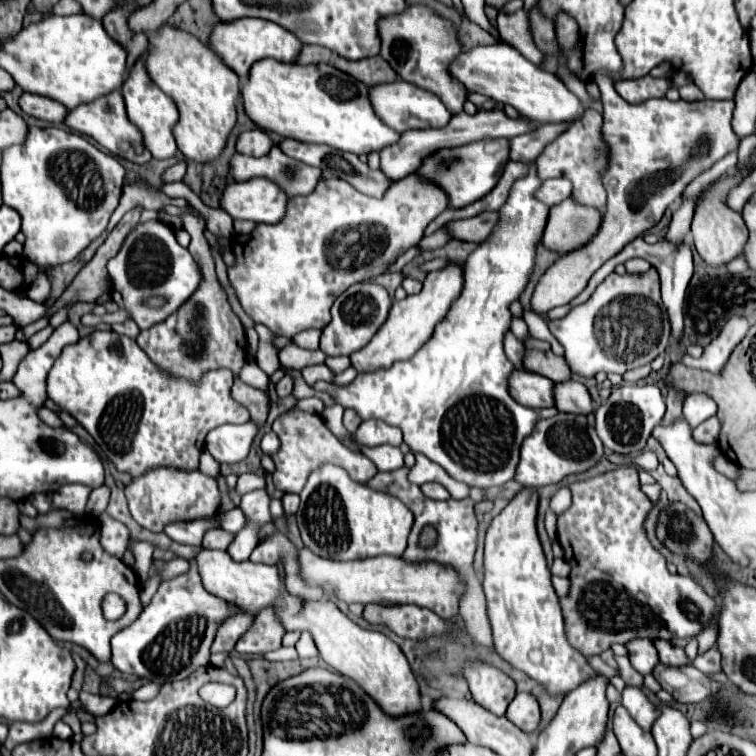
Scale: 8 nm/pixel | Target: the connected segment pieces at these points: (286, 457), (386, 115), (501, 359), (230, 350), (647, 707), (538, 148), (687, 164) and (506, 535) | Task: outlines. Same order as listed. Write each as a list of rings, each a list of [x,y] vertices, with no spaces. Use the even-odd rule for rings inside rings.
[[[305,411],[283,413],[279,419],[275,419],[273,431],[277,433],[277,437],[281,441],[281,447],[271,455],[271,459],[275,463],[273,483],[283,493],[301,493],[301,489],[307,483],[307,475],[311,475],[311,471],[315,471],[315,467],[319,467],[319,463],[335,463],[335,465],[343,467],[351,475],[351,479],[355,479],[357,483],[367,483],[377,473],[377,467],[365,455],[343,447],[337,441],[337,437],[325,427],[325,423],[319,415],[305,413]]]
[[[401,79],[389,85],[383,83],[383,87],[371,87],[371,107],[375,107],[375,115],[379,115],[379,119],[383,119],[387,127],[397,129],[401,133],[409,129],[445,127],[451,119],[451,113],[447,111],[447,107],[441,103],[439,97]]]
[[[531,165],[529,175],[513,185],[507,203],[499,209],[499,225],[493,229],[489,239],[469,255],[465,263],[465,287],[459,299],[455,299],[447,315],[435,325],[431,339],[423,343],[423,347],[411,359],[393,363],[393,367],[385,371],[357,375],[347,387],[335,387],[325,381],[315,385],[319,391],[329,391],[337,403],[343,405],[343,409],[353,409],[363,421],[381,419],[399,427],[413,453],[423,453],[431,461],[439,463],[455,481],[463,481],[469,487],[487,489],[513,479],[519,463],[519,447],[539,419],[535,409],[519,405],[509,395],[507,379],[513,371],[513,363],[503,351],[503,335],[511,325],[509,305],[511,301],[519,299],[529,281],[535,265],[535,243],[541,239],[547,223],[547,205],[533,197],[539,185],[541,181],[535,175],[535,165]]]
[[[185,215],[181,219],[183,219],[183,227],[191,235],[189,253],[193,255],[195,263],[201,269],[203,283],[199,283],[195,295],[191,295],[191,299],[187,299],[187,303],[183,303],[183,307],[179,307],[175,315],[169,315],[163,323],[155,323],[153,327],[141,331],[137,343],[149,355],[149,359],[157,363],[157,367],[167,371],[175,379],[187,379],[191,383],[199,383],[199,379],[207,371],[221,367],[231,369],[237,375],[249,355],[245,343],[245,329],[237,319],[237,315],[231,311],[227,295],[217,281],[209,243],[203,235],[205,231],[203,219],[193,215]]]
[[[625,687],[623,691],[623,705],[631,713],[631,717],[645,729],[651,731],[651,723],[659,717],[659,709],[637,689],[637,687]]]
[[[539,123],[535,131],[511,139],[511,159],[533,163],[537,155],[543,151],[543,147],[551,143],[551,139],[567,131],[567,127],[569,127],[567,123]]]
[[[597,71],[595,83],[601,89],[601,101],[603,101],[603,141],[607,143],[609,155],[607,155],[607,175],[603,175],[603,187],[607,187],[607,209],[603,217],[603,227],[599,227],[599,235],[587,243],[587,247],[579,247],[579,251],[571,251],[571,255],[563,255],[563,259],[557,259],[539,279],[533,297],[531,297],[531,309],[539,315],[551,311],[553,307],[567,305],[571,299],[575,299],[589,283],[591,275],[613,255],[617,255],[627,243],[631,243],[637,235],[651,229],[665,213],[665,209],[677,201],[683,195],[683,189],[703,171],[707,171],[713,163],[723,159],[727,153],[737,151],[739,137],[733,133],[731,119],[735,101],[669,101],[669,99],[649,99],[639,105],[631,105],[625,99],[617,95],[613,89],[613,81],[605,77],[603,71]]]
[[[523,487],[489,525],[485,537],[483,591],[497,653],[515,669],[545,685],[549,693],[565,693],[569,689],[573,691],[583,679],[597,675],[597,671],[567,643],[563,633],[559,599],[551,585],[551,571],[537,535],[537,507],[537,489]]]

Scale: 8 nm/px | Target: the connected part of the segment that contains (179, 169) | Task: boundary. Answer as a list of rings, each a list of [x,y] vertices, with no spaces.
[[[181,161],[181,163],[175,163],[173,167],[169,167],[165,173],[163,173],[163,183],[171,183],[171,181],[181,181],[183,175],[187,171],[187,163]]]

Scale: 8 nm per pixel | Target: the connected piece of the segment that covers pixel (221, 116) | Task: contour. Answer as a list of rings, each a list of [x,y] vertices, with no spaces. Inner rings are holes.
[[[163,25],[157,35],[149,37],[145,63],[151,81],[179,107],[179,121],[173,127],[179,151],[193,161],[205,163],[215,159],[235,125],[235,99],[239,97],[239,77],[235,71],[197,37],[173,25]]]

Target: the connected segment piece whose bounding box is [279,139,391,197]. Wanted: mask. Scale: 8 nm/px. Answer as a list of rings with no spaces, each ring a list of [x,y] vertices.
[[[283,139],[279,143],[279,147],[283,149],[283,153],[287,153],[289,157],[297,159],[297,161],[303,161],[307,165],[313,165],[313,167],[319,167],[323,171],[331,171],[335,177],[339,179],[345,179],[347,183],[351,183],[357,191],[365,193],[365,195],[371,195],[371,197],[383,197],[383,193],[387,191],[387,187],[391,187],[391,181],[387,179],[387,175],[383,175],[383,171],[379,169],[369,169],[367,163],[361,163],[357,155],[353,153],[347,153],[347,151],[339,151],[331,145],[309,145],[309,143],[301,143],[301,141],[295,141],[295,139]]]

